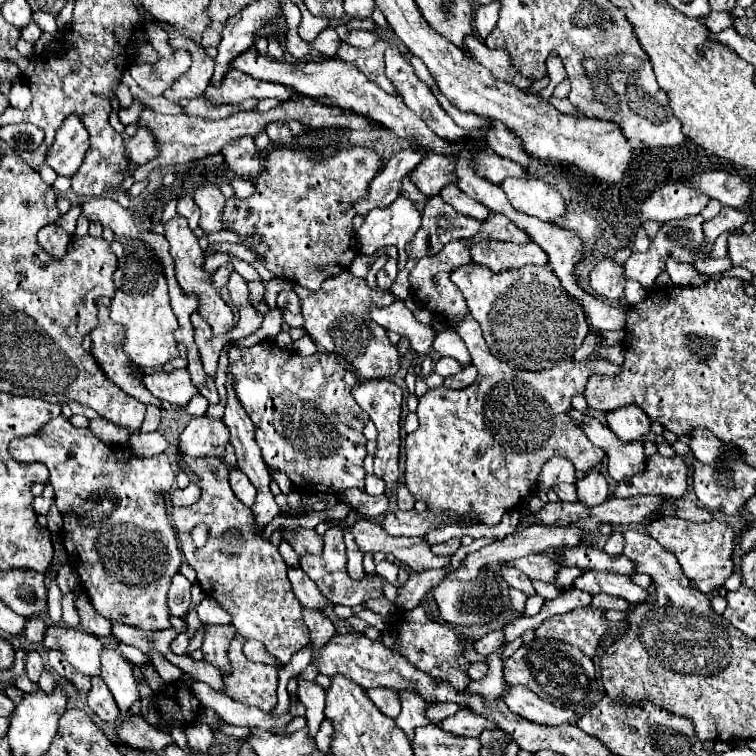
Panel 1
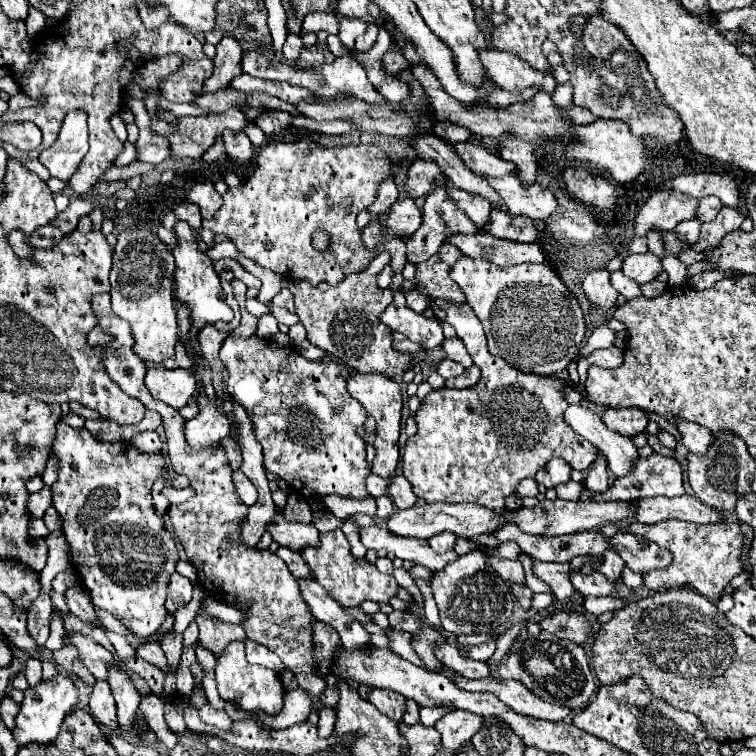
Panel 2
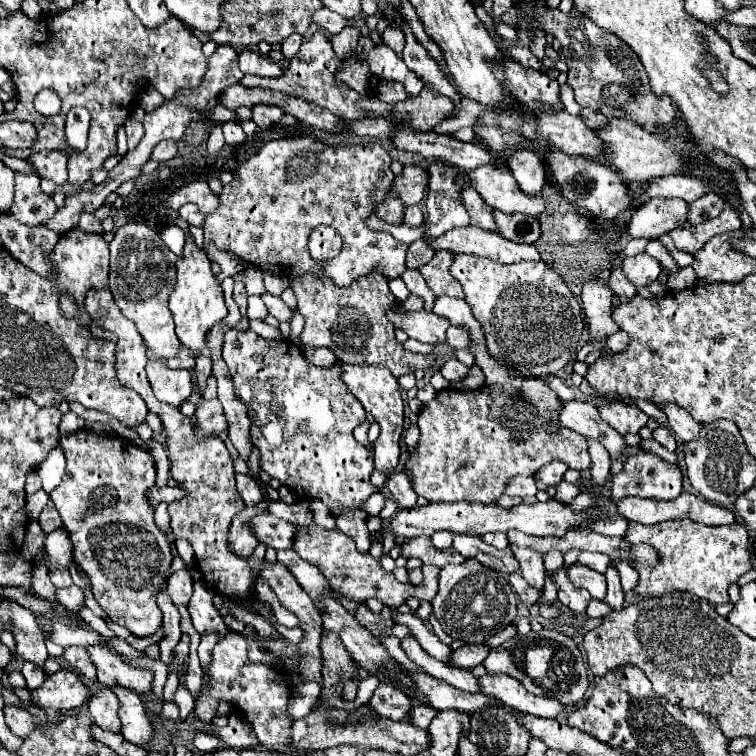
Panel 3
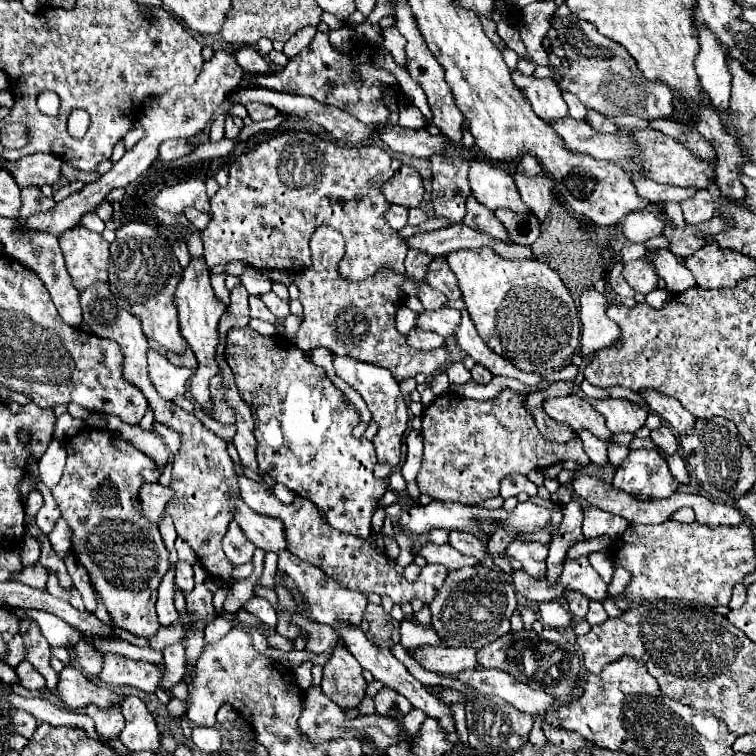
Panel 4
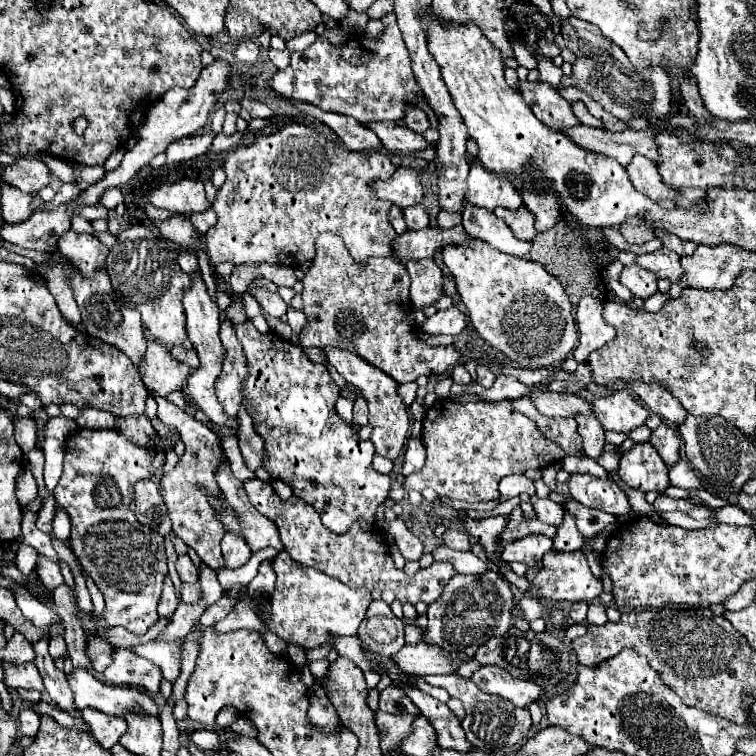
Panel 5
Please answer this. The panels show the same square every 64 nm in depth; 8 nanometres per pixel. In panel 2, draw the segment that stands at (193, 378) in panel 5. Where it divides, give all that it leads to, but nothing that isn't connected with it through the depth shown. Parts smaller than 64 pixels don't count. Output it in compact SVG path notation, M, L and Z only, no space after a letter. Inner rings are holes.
M184 220L176 222L172 232L176 236L176 248L172 250L172 256L176 260L176 272L174 272L176 292L174 292L174 296L180 302L184 302L186 306L190 306L190 310L192 310L190 344L192 344L194 352L200 354L200 348L198 348L198 342L196 342L196 330L200 330L200 326L216 324L216 322L230 324L232 318L234 318L234 312L224 300L224 292L222 292L222 286L220 286L220 280L218 280L218 274L212 268L212 260L198 248L198 240L194 236L194 230L188 226L188 222L184 222Z

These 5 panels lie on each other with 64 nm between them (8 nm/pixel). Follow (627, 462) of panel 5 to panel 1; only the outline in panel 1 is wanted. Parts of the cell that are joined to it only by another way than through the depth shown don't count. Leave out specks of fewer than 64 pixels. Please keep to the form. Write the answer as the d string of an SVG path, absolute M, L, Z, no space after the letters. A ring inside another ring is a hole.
M654 454L648 460L648 474L618 482L614 496L632 498L640 494L658 494L666 498L682 498L688 488L688 474L690 470L684 458L666 458L662 454Z

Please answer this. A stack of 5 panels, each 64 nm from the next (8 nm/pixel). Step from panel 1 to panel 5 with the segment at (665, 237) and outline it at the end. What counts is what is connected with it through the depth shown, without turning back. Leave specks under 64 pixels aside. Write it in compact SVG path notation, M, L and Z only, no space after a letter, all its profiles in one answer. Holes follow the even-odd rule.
M638 264L624 266L624 270L620 274L620 282L626 288L630 288L632 294L638 298L648 298L658 290L656 288L656 276Z

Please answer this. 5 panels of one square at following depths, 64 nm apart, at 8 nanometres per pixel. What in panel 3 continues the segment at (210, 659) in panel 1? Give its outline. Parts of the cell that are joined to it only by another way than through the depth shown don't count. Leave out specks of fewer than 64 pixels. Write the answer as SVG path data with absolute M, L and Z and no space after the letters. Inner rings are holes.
M194 582L194 594L192 594L192 602L188 604L188 612L190 612L194 628L200 634L206 634L208 630L212 630L212 632L216 632L218 642L220 642L234 630L224 624L222 616L218 614L218 610L212 604L212 596L214 596L212 590L208 590L208 586L204 586L204 582Z

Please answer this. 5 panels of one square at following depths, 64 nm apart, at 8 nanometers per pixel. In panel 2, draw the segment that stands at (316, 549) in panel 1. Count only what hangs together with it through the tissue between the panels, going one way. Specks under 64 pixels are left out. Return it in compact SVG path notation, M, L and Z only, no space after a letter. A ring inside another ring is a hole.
M280 514L266 526L272 532L272 538L280 546L288 546L296 552L302 552L304 548L320 546L320 532L314 528L314 524L300 524L300 522L286 522Z

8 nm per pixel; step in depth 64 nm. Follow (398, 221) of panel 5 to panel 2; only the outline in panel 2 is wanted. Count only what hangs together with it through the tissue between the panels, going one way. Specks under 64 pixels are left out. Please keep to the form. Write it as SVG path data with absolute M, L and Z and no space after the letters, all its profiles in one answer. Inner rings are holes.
M392 170L392 176L384 178L380 184L378 184L378 194L376 194L376 200L366 208L368 212L372 214L384 214L384 210L388 210L388 206L392 206L392 202L396 202L398 198L398 190L396 190L396 174Z

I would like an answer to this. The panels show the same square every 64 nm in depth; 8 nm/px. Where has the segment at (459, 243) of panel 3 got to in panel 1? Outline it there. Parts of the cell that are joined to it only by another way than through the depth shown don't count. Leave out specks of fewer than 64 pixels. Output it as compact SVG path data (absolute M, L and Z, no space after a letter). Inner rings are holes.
M490 240L490 242L480 242L476 248L472 246L470 250L472 250L474 262L490 268L492 272L518 270L528 264L534 264L534 266L548 264L548 254L534 242L518 246L518 244Z

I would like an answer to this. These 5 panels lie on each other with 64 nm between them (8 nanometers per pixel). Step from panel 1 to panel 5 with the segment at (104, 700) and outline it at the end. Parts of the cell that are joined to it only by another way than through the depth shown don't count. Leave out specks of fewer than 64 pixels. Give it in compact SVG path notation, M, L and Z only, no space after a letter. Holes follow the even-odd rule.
M86 708L82 712L82 718L90 724L92 736L100 742L102 748L110 750L118 738L124 734L126 730L126 720L124 718L116 718L116 716L108 716L108 714L100 714L94 708Z

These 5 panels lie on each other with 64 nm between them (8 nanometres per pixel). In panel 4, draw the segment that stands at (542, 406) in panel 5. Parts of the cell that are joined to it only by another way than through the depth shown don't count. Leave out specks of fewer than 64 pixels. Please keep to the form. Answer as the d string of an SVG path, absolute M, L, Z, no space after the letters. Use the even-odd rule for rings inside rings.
M576 394L564 398L548 398L544 402L544 412L550 418L568 424L574 432L588 430L602 442L612 444L612 432L608 430L604 418L594 410L594 406L588 400L582 400Z

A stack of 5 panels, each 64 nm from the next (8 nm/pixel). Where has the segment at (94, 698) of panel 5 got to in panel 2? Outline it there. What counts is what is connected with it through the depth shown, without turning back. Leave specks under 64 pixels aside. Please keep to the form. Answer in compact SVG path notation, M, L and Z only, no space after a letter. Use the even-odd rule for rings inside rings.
M58 674L50 682L40 682L38 686L30 686L28 690L24 690L24 700L16 716L16 726L12 728L12 736L18 742L18 748L24 748L28 744L38 744L42 748L50 746L60 732L64 716L72 710L76 702L78 702L78 690L74 688L72 680L66 674Z

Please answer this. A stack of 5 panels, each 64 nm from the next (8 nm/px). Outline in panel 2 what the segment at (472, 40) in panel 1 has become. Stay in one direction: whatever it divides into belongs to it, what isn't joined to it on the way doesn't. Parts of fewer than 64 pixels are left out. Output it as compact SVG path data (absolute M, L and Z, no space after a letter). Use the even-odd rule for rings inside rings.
M480 48L478 58L486 68L488 76L508 92L520 92L528 86L540 86L540 90L554 92L556 82L548 72L530 70L526 62L520 62L516 54L496 50L496 48Z

